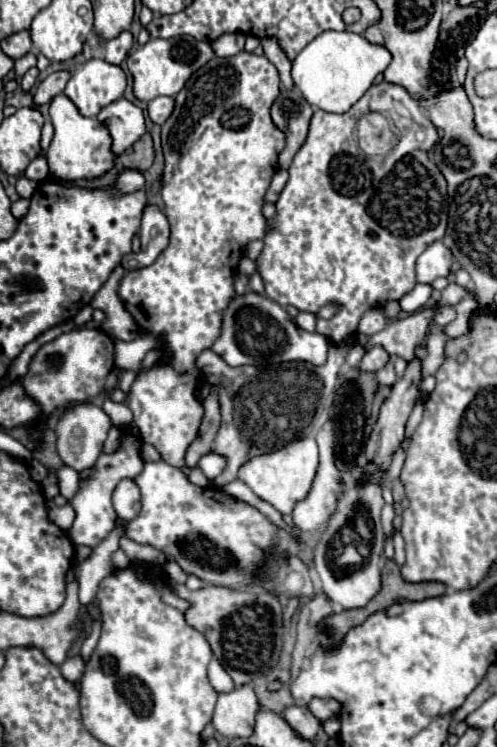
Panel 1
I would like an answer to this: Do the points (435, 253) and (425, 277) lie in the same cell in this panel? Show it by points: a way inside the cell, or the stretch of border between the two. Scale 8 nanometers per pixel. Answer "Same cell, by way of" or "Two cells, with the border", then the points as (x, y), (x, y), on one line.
Same cell, by way of (429, 275)

